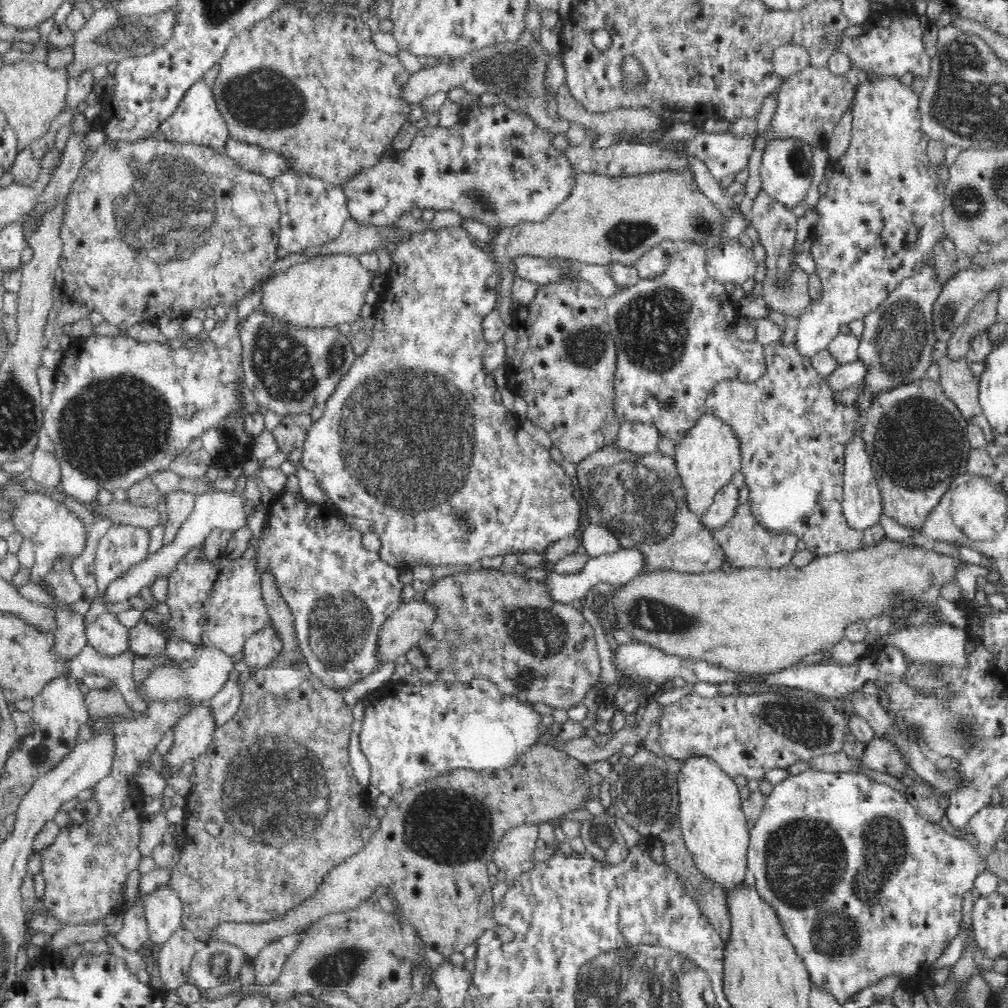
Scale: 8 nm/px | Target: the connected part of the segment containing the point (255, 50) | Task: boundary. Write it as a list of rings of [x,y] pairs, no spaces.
[[[294,7],[278,8],[265,19],[250,25],[231,41],[227,52],[219,62],[218,76],[212,86],[218,111],[226,119],[229,134],[234,139],[258,144],[262,148],[274,151],[297,171],[340,188],[349,184],[354,176],[361,175],[368,168],[376,166],[382,160],[382,156],[385,156],[386,150],[392,146],[394,138],[400,134],[400,128],[404,124],[408,124],[408,120],[410,120],[411,104],[406,101],[402,88],[408,82],[411,74],[404,69],[398,56],[388,56],[386,52],[377,50],[374,43],[372,43],[371,34],[368,25],[360,18],[327,10],[323,10],[312,17],[308,15],[308,11],[298,10]]]

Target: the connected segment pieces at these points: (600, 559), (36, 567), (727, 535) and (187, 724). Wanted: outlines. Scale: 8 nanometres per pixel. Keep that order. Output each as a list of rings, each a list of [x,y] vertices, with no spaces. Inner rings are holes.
[[[619,548],[616,552],[602,554],[596,558],[589,558],[586,564],[576,574],[561,575],[550,570],[544,583],[550,587],[553,599],[559,603],[572,603],[573,605],[587,601],[592,594],[592,587],[598,582],[612,584],[614,588],[625,585],[630,579],[638,576],[644,558],[633,548]]]
[[[48,491],[26,492],[26,496],[20,502],[20,508],[14,508],[11,517],[9,520],[15,524],[17,530],[34,543],[36,556],[34,565],[30,569],[32,572],[30,581],[34,584],[42,581],[56,562],[64,562],[67,559],[75,560],[84,552],[89,527],[64,503],[50,497]]]
[[[749,501],[739,504],[735,508],[735,513],[728,524],[724,524],[720,528],[710,530],[711,536],[716,544],[722,549],[723,562],[727,564],[728,569],[733,568],[780,568],[791,563],[792,557],[796,550],[796,544],[799,540],[790,532],[774,532],[766,529],[754,517],[753,508]]]
[[[210,701],[196,702],[196,706],[189,710],[174,728],[172,748],[169,754],[164,755],[170,769],[181,769],[184,762],[194,760],[206,752],[218,727]]]

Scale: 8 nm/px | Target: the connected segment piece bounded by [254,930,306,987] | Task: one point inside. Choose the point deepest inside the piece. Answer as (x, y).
(269, 962)

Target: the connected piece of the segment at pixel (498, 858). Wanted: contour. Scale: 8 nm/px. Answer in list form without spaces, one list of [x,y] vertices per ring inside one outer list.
[[[520,825],[511,828],[497,844],[493,862],[500,871],[512,872],[528,861],[538,845],[538,825]]]

